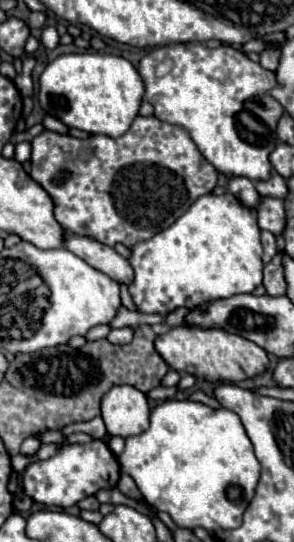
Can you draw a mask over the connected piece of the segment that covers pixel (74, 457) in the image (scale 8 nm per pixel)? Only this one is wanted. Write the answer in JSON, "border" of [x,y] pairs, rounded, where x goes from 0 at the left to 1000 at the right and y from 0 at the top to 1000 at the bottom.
{"border":[[[350,814],[207,821],[180,843],[105,854],[78,873],[85,910],[160,935],[241,935],[262,924],[323,913],[337,902],[378,902],[405,887],[405,854],[391,836]]]}

